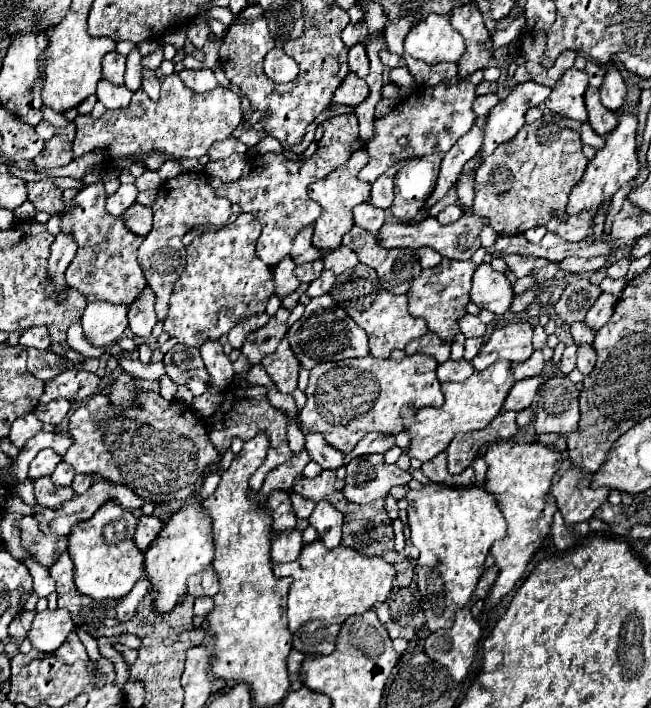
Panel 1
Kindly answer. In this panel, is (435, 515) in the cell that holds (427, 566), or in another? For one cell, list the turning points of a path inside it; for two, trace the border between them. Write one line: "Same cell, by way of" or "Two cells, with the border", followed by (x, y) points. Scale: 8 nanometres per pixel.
Same cell, by way of (427, 554)

